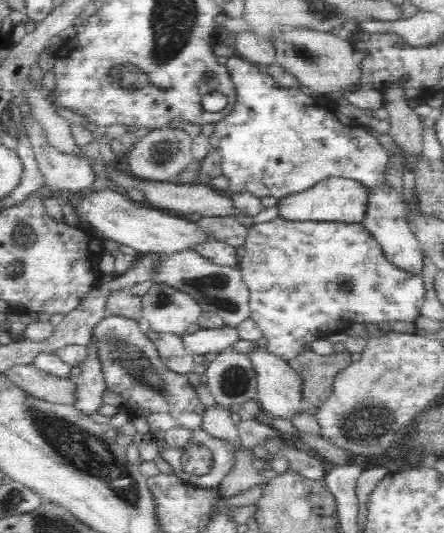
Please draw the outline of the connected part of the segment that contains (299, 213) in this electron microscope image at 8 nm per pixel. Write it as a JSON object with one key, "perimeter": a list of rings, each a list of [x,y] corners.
{"perimeter":[[[327,177],[305,191],[282,198],[279,203],[280,217],[289,221],[335,221],[362,223],[364,220],[370,188],[360,181],[346,177]]]}

